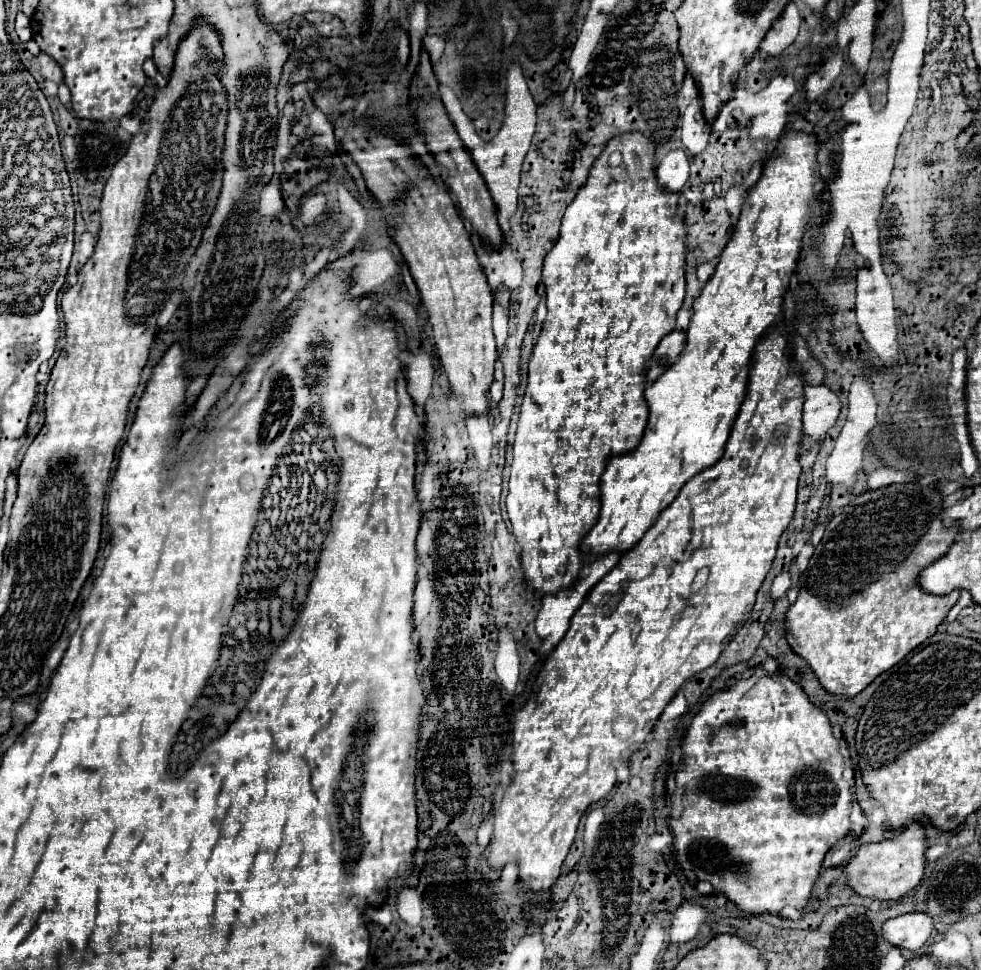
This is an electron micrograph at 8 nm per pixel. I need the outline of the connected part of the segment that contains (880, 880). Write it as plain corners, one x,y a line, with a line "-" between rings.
910,823
900,835
896,835
892,839
862,845
856,851
856,855
846,863
844,873
848,877
848,885
860,897
896,901
920,883
920,879
924,875
924,865
926,865
924,853
926,853
924,827
920,823

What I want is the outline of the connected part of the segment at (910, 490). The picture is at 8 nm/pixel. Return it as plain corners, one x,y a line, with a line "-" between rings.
906,483
906,485
888,485
884,489
876,489
876,491
866,491
866,493
860,493
856,495
850,505
842,507
842,511
838,515
834,515
834,519
830,519
828,527
826,527
826,533
820,541
820,545
816,547
814,555
810,557
810,563
808,563
808,569
800,575
800,595
796,599
796,603
786,611
786,639
792,647
792,651
796,655
800,655
808,665
810,669
814,671
814,675
818,677
820,685
824,685
824,689
832,695
842,695
842,697
854,697
858,695
862,689
866,689
880,673
888,671
890,667
894,667
898,661
902,661
910,651
914,651
918,645
922,645
928,637
932,637
938,629
938,625
944,621
946,613
950,611
950,607
958,601
960,597
960,591
952,591
950,595
946,597
936,597
936,595
928,595
924,593
918,583
916,583
916,577
918,573
930,565
932,561
940,559
948,549
950,545
954,543
954,537
956,537
956,531
954,529
946,529
940,521
940,513
942,513
942,495
936,493
936,487
934,485
928,485
928,487
922,487
920,483

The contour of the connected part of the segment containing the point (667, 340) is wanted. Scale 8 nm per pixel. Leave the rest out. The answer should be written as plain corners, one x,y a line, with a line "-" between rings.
672,331
668,333
666,337
662,337
662,341
658,343
652,359
650,359
650,365
648,365
648,373
646,373
646,381
654,381
656,377
660,377
680,355
682,347
686,345
686,335
684,331

